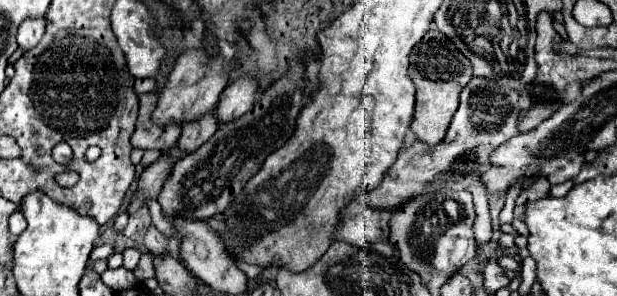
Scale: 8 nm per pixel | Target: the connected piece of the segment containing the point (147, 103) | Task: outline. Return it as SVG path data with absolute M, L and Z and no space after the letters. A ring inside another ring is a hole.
M157 91L141 95L139 101L141 101L141 109L139 109L135 133L131 137L131 145L139 149L171 149L181 135L181 125L169 123L169 127L161 127L153 123L151 113L157 107Z

